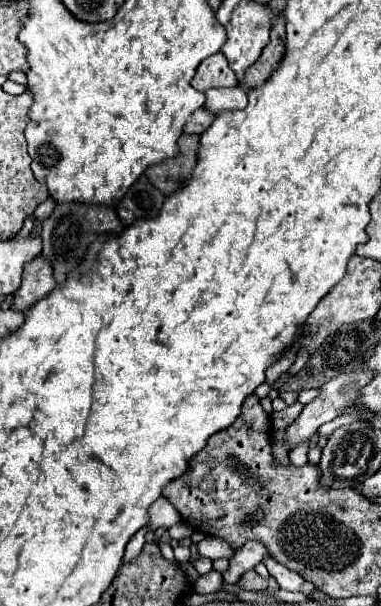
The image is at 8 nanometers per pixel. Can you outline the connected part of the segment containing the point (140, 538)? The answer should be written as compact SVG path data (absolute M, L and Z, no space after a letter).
M146 524L144 528L140 528L140 530L130 538L130 542L128 542L128 546L126 546L124 562L132 560L132 558L136 558L136 556L140 554L140 550L142 550L142 546L144 546L144 542L146 542L146 534L148 534L148 530L150 530L150 526Z

